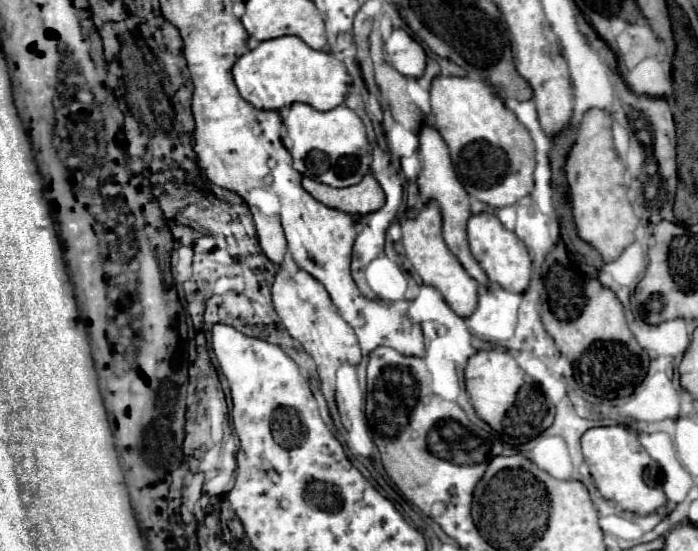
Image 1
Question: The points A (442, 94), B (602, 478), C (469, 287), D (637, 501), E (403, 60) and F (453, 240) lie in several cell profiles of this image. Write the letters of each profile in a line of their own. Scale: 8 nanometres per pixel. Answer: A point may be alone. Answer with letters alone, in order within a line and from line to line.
A
B D
C
E
F

